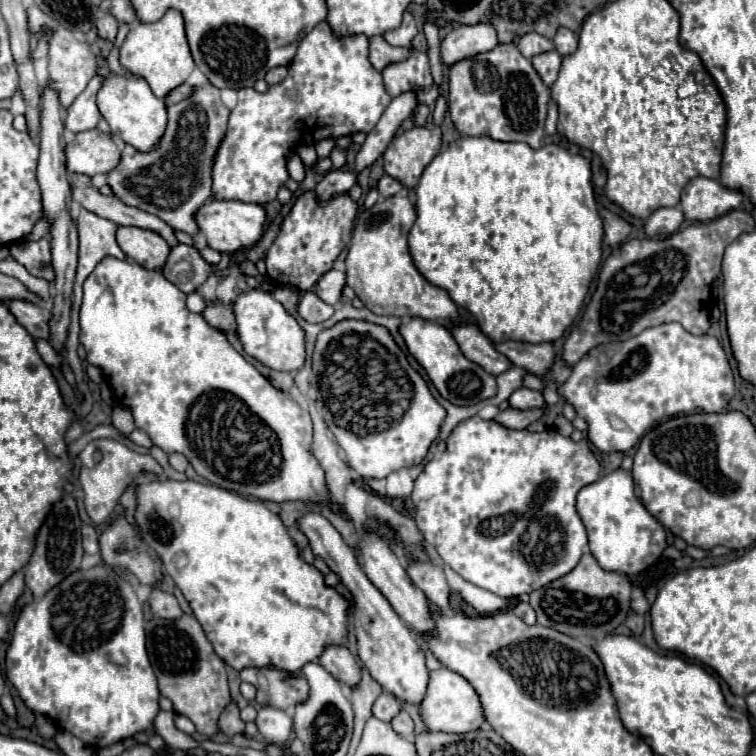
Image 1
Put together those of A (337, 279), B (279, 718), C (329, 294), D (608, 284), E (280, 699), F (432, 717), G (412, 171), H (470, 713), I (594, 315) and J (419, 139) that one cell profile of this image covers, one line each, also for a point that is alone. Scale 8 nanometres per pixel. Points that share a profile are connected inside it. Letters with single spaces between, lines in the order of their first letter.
A C
B
D I
E
F H
G J

